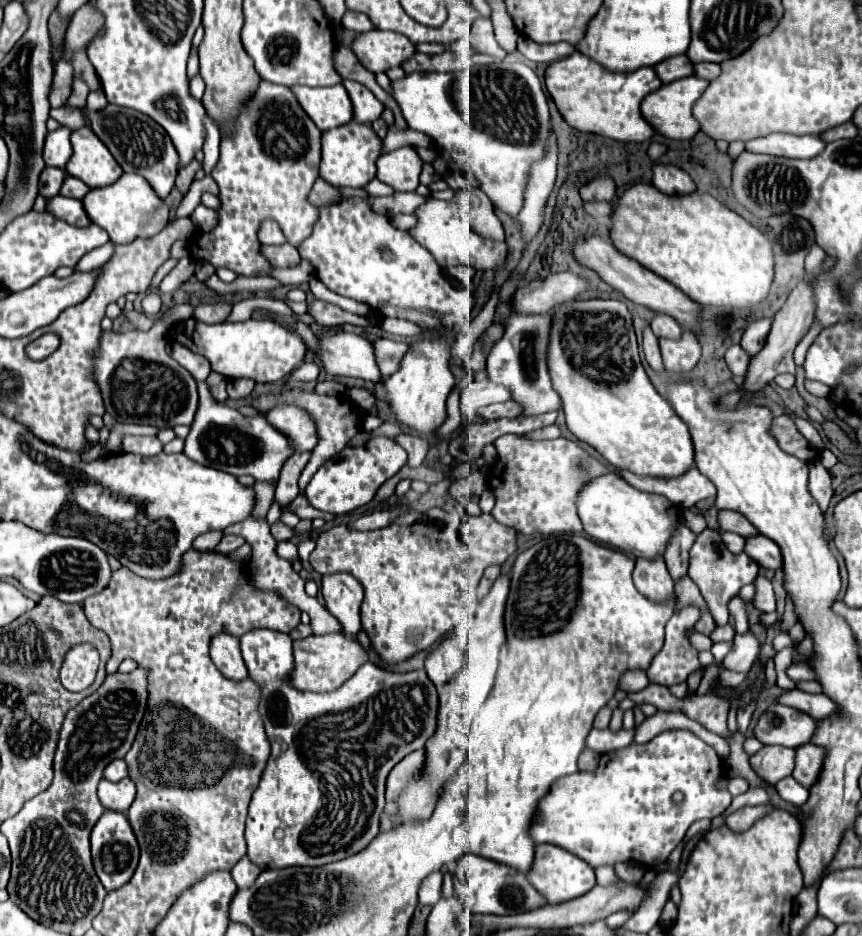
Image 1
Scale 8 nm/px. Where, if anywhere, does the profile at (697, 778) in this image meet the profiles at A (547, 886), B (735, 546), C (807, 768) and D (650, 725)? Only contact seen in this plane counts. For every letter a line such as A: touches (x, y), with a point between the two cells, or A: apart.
A: touches (568, 850)
B: apart
C: apart
D: touches (658, 734)

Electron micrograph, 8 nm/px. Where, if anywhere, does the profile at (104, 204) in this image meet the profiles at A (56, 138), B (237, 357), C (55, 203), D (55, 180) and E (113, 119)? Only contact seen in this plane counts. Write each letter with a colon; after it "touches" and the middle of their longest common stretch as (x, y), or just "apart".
A: apart
B: apart
C: touches (85, 211)
D: apart
E: touches (148, 183)

